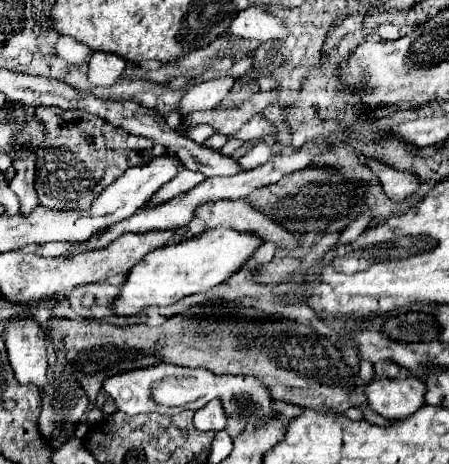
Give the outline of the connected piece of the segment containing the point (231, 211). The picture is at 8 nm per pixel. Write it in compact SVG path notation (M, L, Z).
M230 199L218 203L206 203L198 207L196 217L206 221L206 227L228 227L236 231L250 231L260 235L264 241L274 241L282 247L298 245L294 235L284 227L272 223L262 211L254 209L248 199Z

